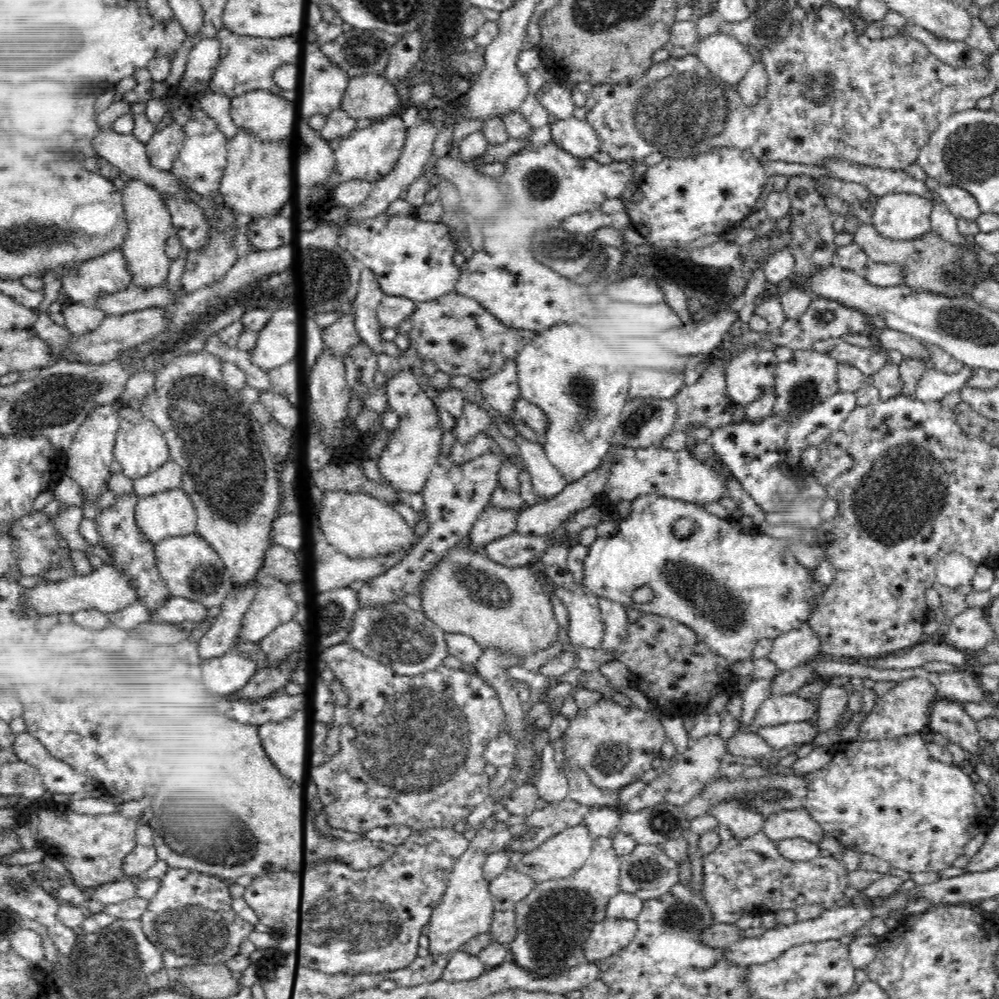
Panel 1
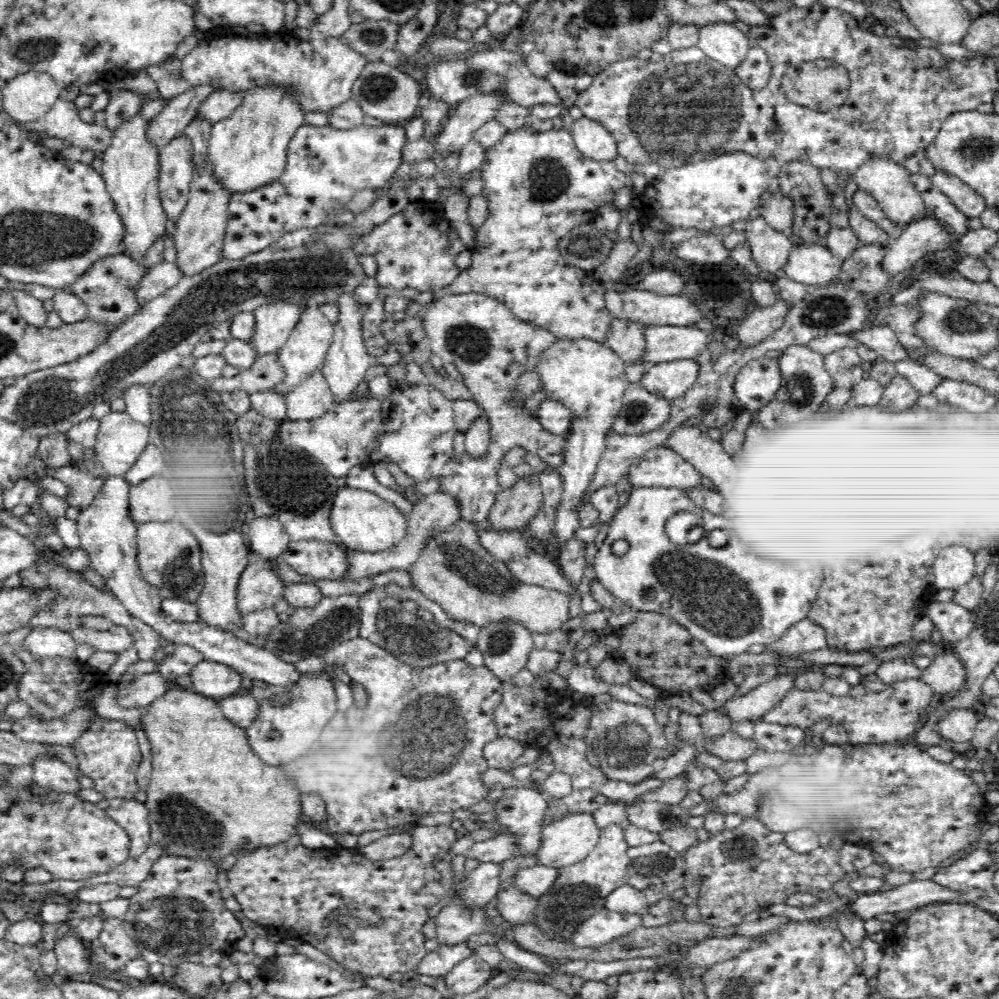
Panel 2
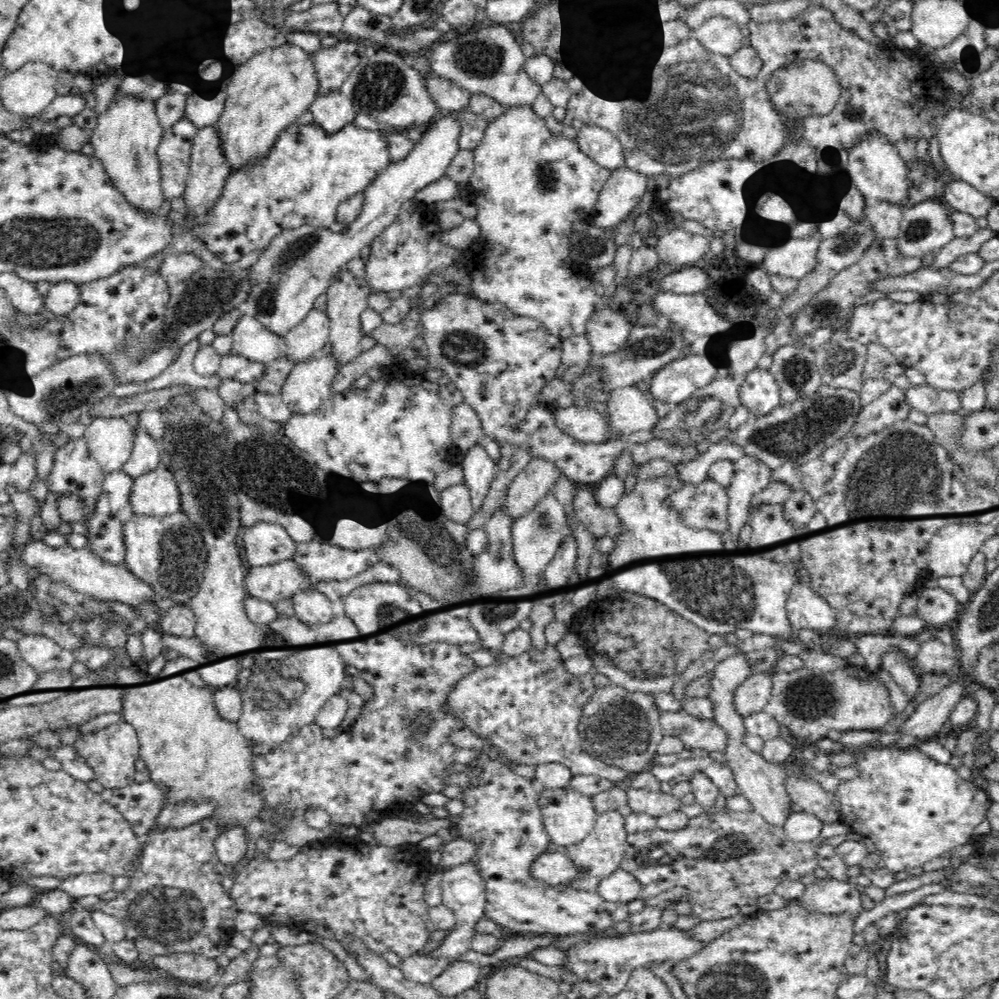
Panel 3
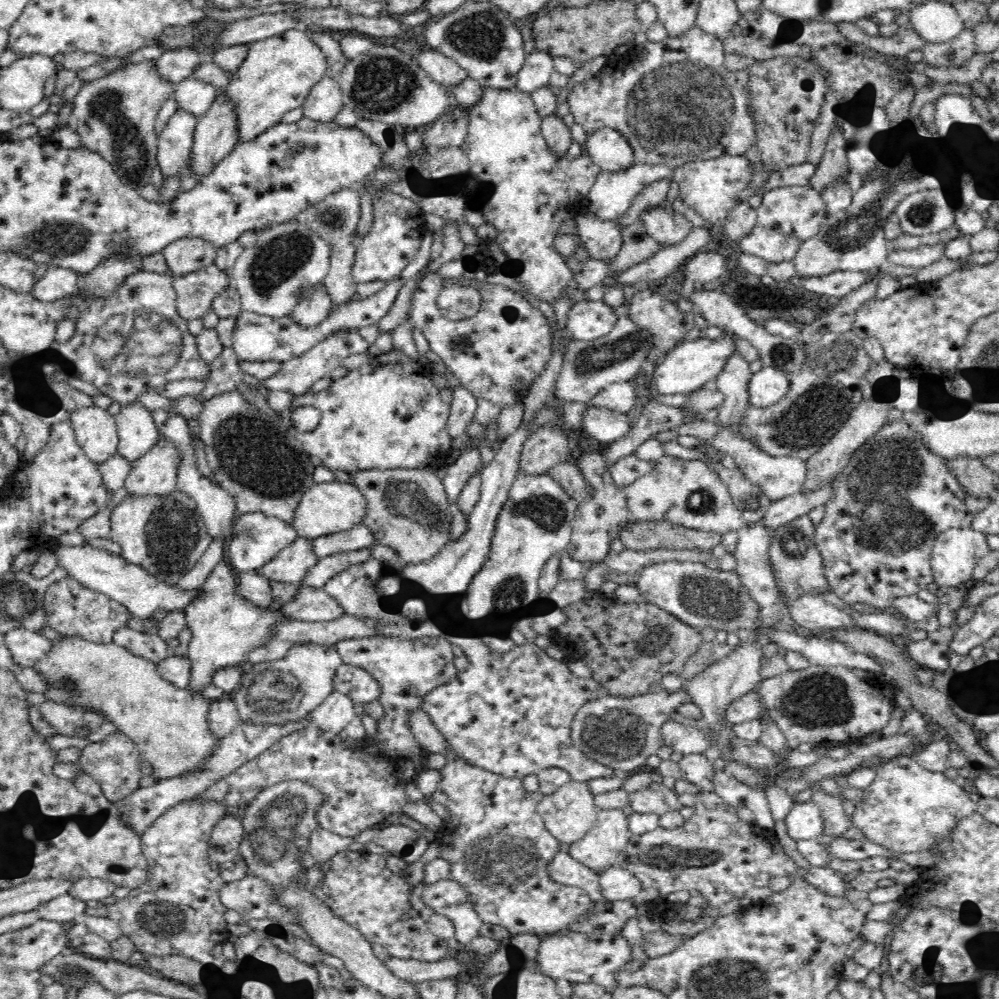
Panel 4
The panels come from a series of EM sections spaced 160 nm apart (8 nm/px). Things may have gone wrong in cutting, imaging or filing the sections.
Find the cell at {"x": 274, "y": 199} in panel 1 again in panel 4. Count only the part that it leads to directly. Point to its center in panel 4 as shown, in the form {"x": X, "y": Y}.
{"x": 279, "y": 72}

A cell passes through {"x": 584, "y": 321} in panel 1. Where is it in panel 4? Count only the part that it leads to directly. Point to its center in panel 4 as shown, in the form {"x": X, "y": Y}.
{"x": 525, "y": 192}

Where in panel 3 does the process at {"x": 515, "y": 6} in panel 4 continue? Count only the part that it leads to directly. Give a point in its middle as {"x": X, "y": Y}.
{"x": 508, "y": 11}

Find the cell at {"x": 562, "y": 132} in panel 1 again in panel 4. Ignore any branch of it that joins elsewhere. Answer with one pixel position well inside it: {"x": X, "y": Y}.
{"x": 610, "y": 151}

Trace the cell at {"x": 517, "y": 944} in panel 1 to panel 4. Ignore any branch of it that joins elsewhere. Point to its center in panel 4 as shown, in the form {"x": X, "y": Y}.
{"x": 599, "y": 849}

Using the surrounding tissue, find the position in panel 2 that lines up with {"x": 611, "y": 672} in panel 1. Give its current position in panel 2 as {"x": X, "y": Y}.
{"x": 620, "y": 672}

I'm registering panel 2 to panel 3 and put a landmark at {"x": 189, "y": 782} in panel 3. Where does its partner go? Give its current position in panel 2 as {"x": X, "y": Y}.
{"x": 191, "y": 791}

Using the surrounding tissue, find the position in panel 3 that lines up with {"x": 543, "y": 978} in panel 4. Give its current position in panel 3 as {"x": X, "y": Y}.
{"x": 542, "y": 973}

